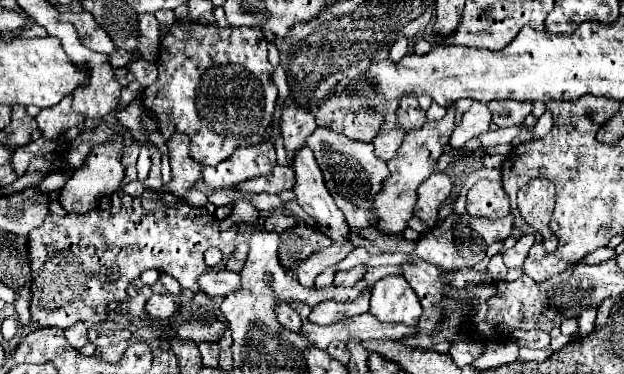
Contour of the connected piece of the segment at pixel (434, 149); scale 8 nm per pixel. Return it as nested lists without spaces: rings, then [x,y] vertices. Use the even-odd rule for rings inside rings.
[[[449,104],[446,109],[448,114],[444,116],[444,120],[436,120],[436,122],[430,122],[430,124],[424,124],[420,130],[410,130],[404,136],[404,142],[398,148],[398,154],[392,158],[392,162],[388,162],[390,178],[384,184],[382,192],[374,198],[374,214],[380,218],[376,226],[384,234],[402,232],[408,226],[408,220],[412,218],[412,208],[416,206],[416,188],[418,188],[420,182],[424,182],[434,172],[434,164],[436,164],[438,156],[448,146],[450,134],[455,128],[456,109],[454,104]]]

